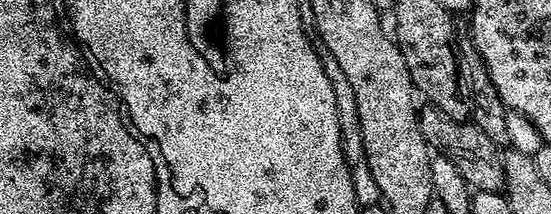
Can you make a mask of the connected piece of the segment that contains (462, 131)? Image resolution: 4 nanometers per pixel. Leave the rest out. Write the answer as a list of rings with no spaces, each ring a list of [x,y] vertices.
[[[431,107],[421,108],[419,115],[422,135],[426,139],[429,150],[449,157],[454,167],[462,171],[462,179],[466,179],[469,187],[476,191],[490,191],[491,193],[503,190],[504,168],[500,162],[502,153],[490,139],[490,135],[486,135],[486,131],[482,131],[468,121],[450,119],[442,111]]]

